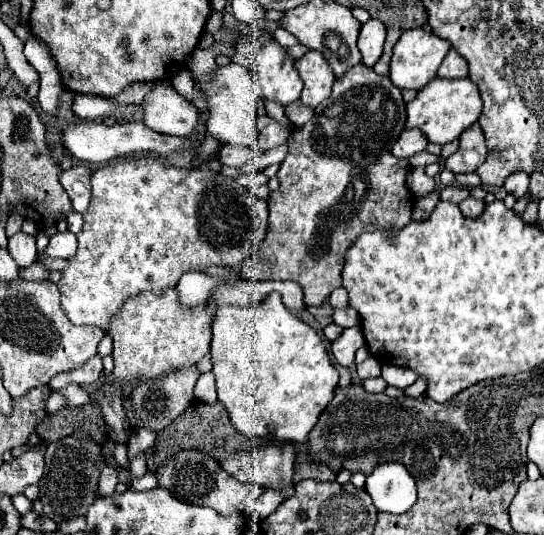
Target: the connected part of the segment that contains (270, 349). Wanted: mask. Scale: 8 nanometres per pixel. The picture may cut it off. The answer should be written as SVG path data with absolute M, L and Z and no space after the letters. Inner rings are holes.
M271 293L267 299L251 307L217 305L211 331L211 359L213 375L217 381L217 395L225 405L233 427L249 437L275 437L283 441L305 443L307 433L317 423L323 407L327 407L331 401L333 389L339 381L339 373L331 365L323 339L315 333L315 329L289 313L281 303L279 293Z

